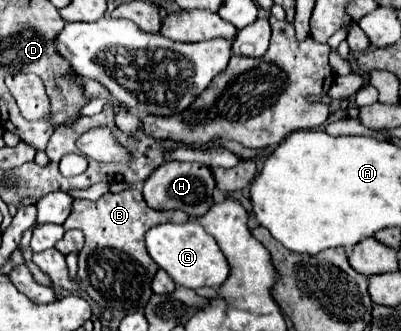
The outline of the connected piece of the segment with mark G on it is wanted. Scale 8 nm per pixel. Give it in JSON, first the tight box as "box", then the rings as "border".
{"box":[146,219,230,289],"border":[[[194,219],[188,223],[176,225],[176,223],[164,223],[158,227],[152,227],[146,233],[146,249],[150,257],[174,279],[176,285],[198,289],[198,287],[218,287],[228,279],[230,267],[226,263],[226,257],[222,255],[216,239],[208,235]]]}

